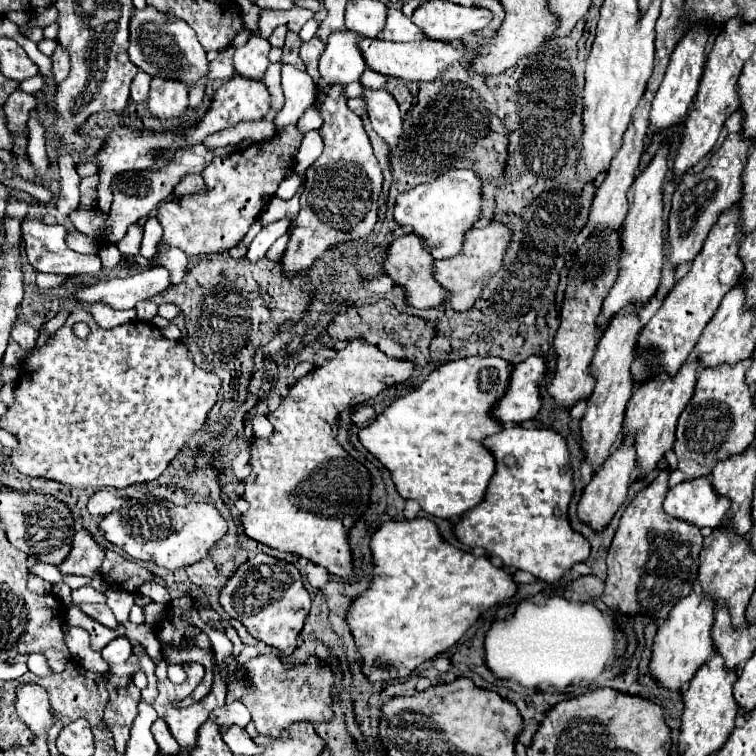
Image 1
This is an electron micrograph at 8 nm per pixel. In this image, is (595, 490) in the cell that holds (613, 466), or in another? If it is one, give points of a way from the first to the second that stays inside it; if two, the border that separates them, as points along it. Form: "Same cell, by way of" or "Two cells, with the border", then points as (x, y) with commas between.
Same cell, by way of (595, 488)

